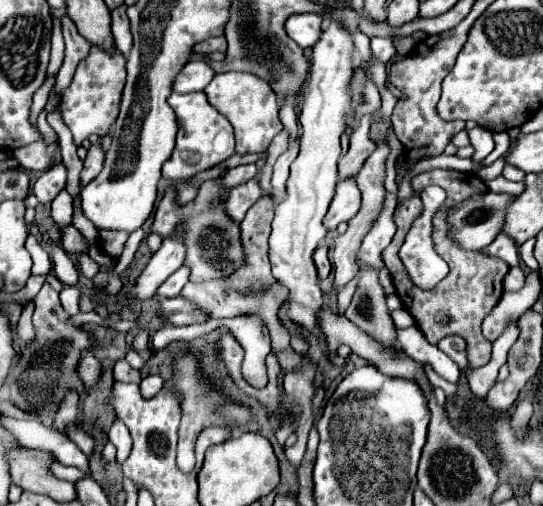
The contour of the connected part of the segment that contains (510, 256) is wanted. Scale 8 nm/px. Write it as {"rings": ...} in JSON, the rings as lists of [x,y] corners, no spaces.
{"rings":[[[505,232],[499,234],[487,248],[487,254],[491,256],[499,256],[503,258],[509,266],[517,266],[519,264],[519,252],[517,252],[517,244],[511,240],[511,236],[507,236]]]}

